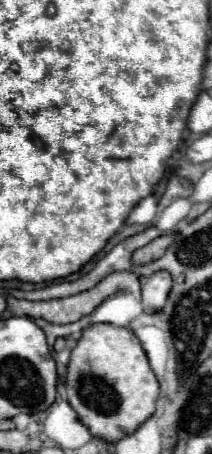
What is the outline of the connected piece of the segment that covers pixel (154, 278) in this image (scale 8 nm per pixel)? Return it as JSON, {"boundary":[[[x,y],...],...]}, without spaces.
{"boundary":[[[158,271],[150,275],[142,285],[142,303],[146,313],[156,313],[164,307],[168,293],[172,289],[172,277],[168,271]]]}

